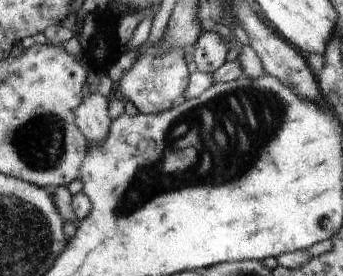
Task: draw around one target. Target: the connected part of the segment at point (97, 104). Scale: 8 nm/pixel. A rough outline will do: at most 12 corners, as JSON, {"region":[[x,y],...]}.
{"region":[[100,93],[76,110],[76,123],[88,142],[106,138],[111,125]]}

